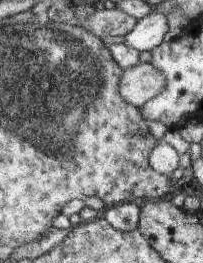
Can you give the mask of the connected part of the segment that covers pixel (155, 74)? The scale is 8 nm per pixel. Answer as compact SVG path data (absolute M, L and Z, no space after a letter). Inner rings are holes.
M146 62L125 70L120 91L129 104L142 109L166 88L166 74L152 62Z

